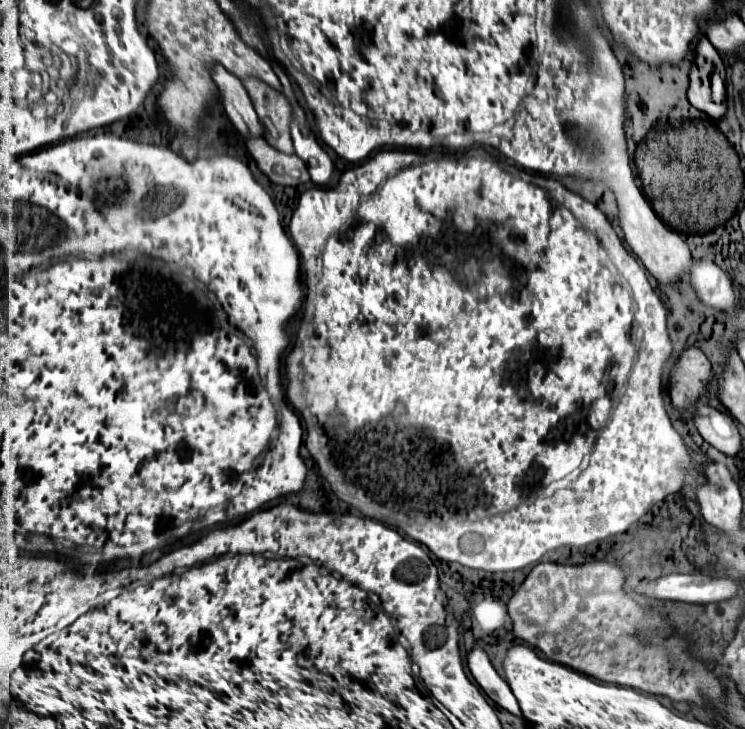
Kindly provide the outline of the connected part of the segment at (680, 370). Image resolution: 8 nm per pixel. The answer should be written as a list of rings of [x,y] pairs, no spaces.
[[[696,346],[686,348],[670,372],[670,398],[676,408],[694,404],[710,380],[712,368],[708,358]]]

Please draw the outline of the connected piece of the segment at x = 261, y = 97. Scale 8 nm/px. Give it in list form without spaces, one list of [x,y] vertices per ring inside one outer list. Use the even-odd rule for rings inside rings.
[[[244,78],[242,80],[254,110],[262,122],[264,128],[264,140],[274,146],[276,150],[284,152],[284,154],[292,154],[292,140],[288,134],[288,118],[290,118],[290,106],[286,102],[286,98],[274,90],[272,86],[264,84],[258,78]]]

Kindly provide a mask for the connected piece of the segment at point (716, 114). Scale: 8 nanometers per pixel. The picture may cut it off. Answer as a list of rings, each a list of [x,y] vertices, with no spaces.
[[[696,58],[692,62],[692,68],[690,68],[690,86],[688,86],[688,102],[706,112],[710,118],[718,120],[724,116],[726,112],[726,104],[716,104],[710,96],[710,72],[712,72],[712,66],[714,62],[712,60],[706,60],[706,58]]]

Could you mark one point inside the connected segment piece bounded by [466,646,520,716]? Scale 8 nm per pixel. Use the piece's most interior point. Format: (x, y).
(483, 672)

